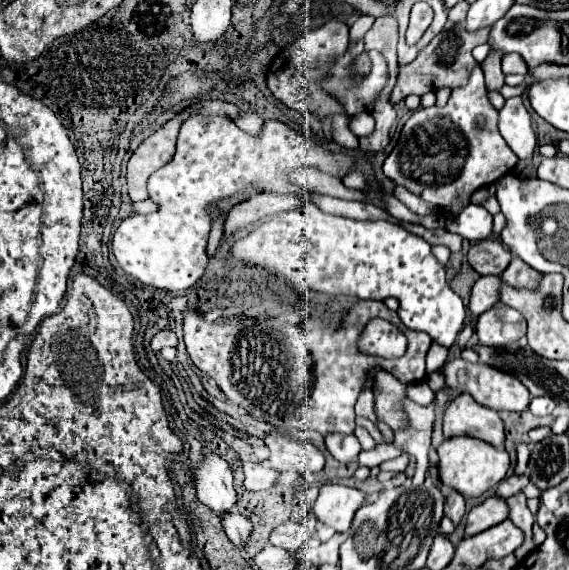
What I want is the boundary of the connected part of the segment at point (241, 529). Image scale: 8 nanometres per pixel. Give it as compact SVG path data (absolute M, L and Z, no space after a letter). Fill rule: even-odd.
M236 511L222 513L220 519L222 519L222 527L224 527L228 539L230 539L236 547L242 547L242 545L248 541L250 531L252 531L250 519L246 519L244 515L240 515L240 513L236 513Z

